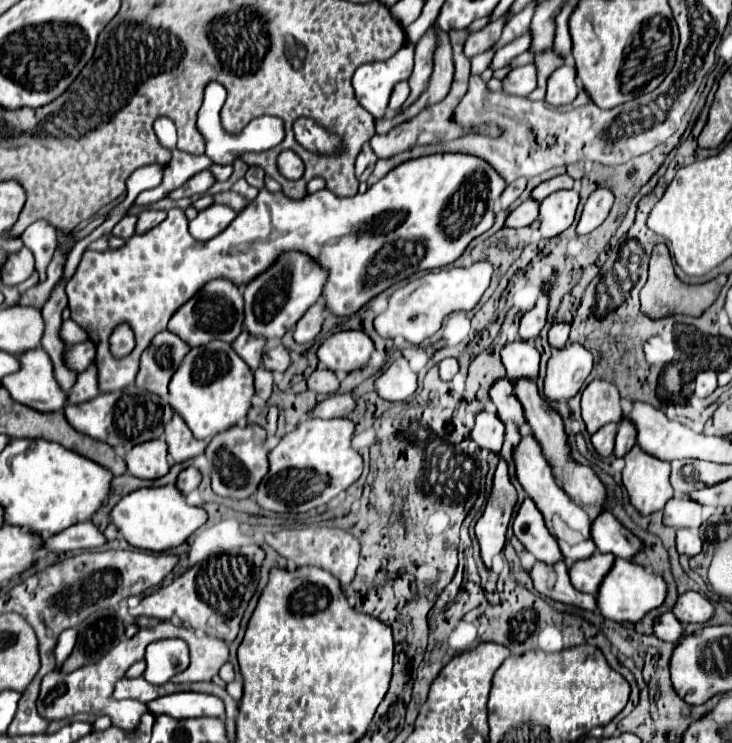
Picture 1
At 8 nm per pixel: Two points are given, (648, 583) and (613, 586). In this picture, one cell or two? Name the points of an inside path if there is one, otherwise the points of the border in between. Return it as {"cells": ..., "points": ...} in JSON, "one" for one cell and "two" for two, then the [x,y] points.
{"cells":"one","points":[[630,585]]}

